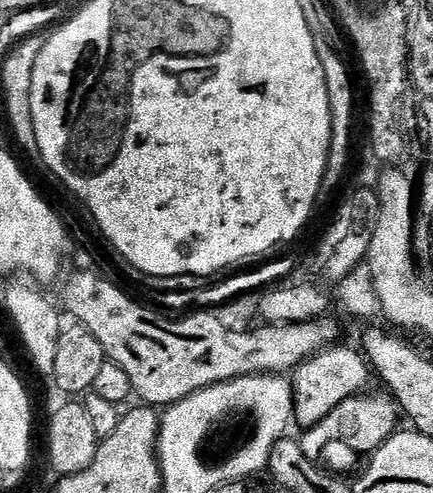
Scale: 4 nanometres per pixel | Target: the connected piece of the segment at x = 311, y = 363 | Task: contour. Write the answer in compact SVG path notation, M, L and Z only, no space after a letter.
M342 345L326 347L325 350L301 362L293 371L294 414L297 424L299 422L302 428L320 425L344 400L361 391L363 389L361 386L369 380L370 376L372 377L367 359L357 349L354 351L352 347Z

